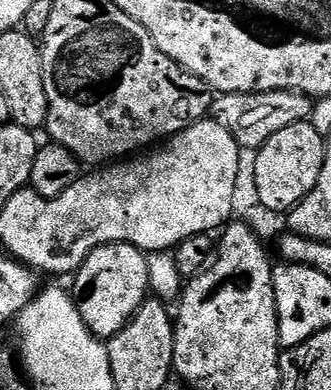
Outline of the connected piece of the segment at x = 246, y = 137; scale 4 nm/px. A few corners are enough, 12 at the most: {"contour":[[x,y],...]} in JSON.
{"contour":[[298,91],[213,96],[209,118],[257,152],[280,129],[309,120]]}

